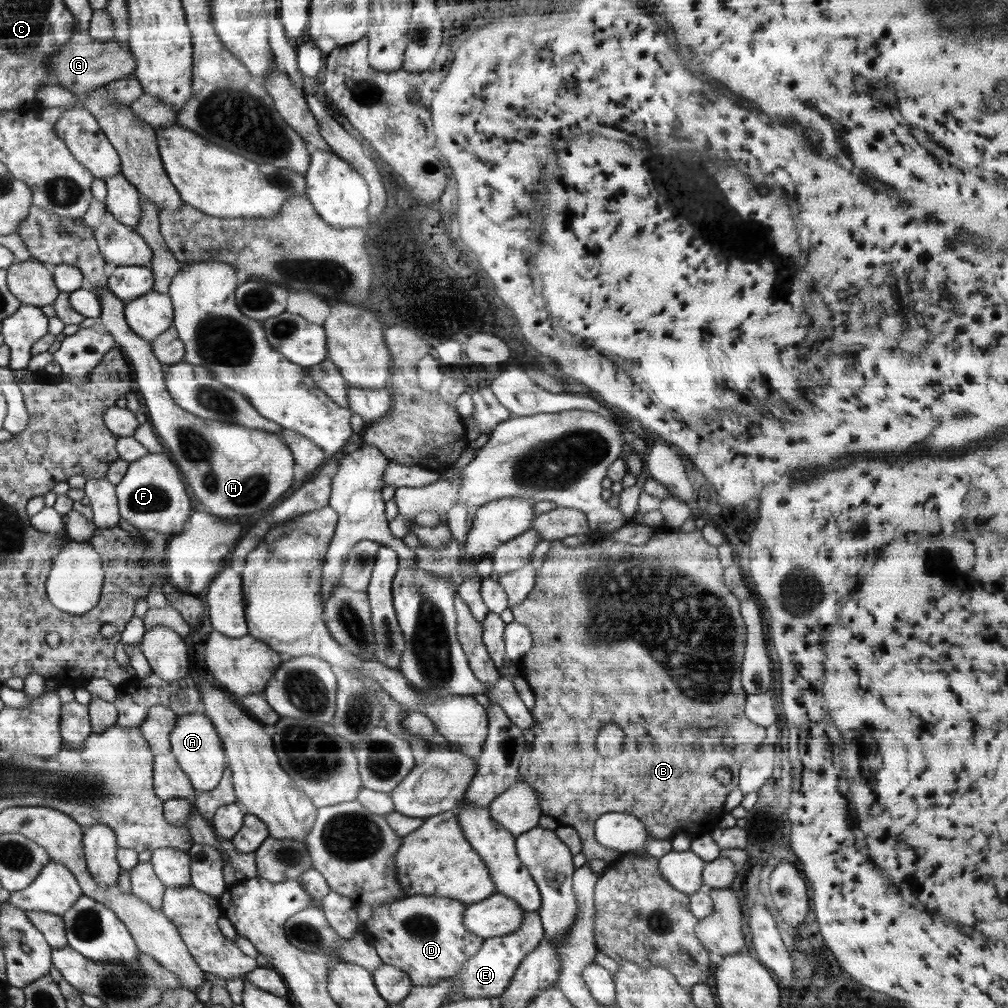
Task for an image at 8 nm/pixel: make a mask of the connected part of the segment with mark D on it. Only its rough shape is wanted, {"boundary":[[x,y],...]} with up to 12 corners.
{"boundary":[[406,896],[364,933],[414,986],[452,978],[484,943],[466,904]]}

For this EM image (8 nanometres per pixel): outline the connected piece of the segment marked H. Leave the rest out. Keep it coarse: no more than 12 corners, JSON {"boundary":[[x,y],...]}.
{"boundary":[[96,289],[151,426],[216,516],[270,510],[299,476],[280,435],[203,420],[166,389],[126,303]]}

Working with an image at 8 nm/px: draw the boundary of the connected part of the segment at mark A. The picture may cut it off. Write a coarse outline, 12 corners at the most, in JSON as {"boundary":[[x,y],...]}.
{"boundary":[[204,712],[178,716],[170,751],[197,792],[226,768],[219,733]]}

